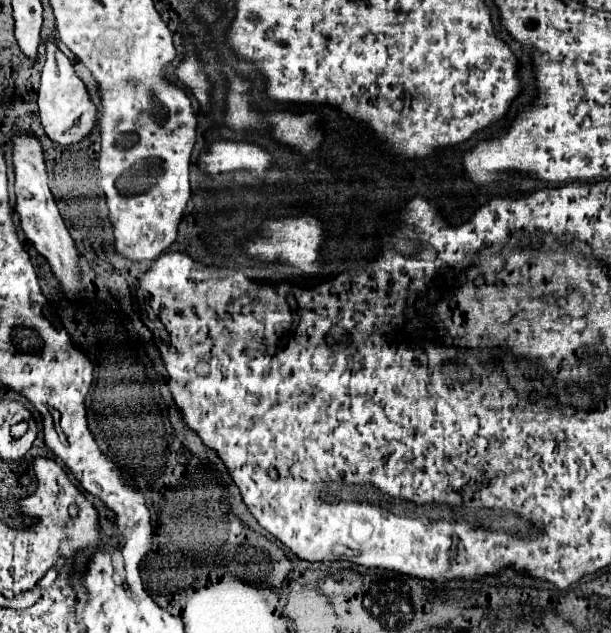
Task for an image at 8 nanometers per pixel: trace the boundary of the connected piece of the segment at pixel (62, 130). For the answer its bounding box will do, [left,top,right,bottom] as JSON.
[38,44,96,146]

